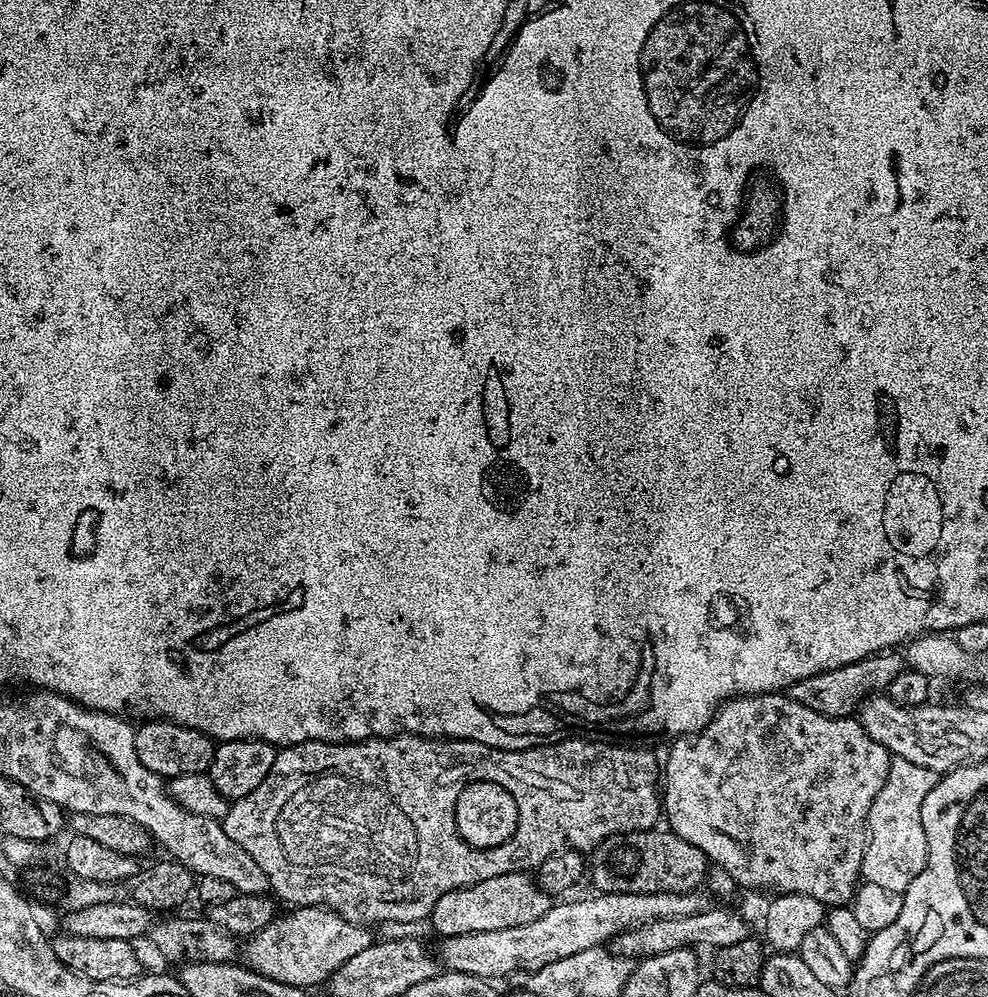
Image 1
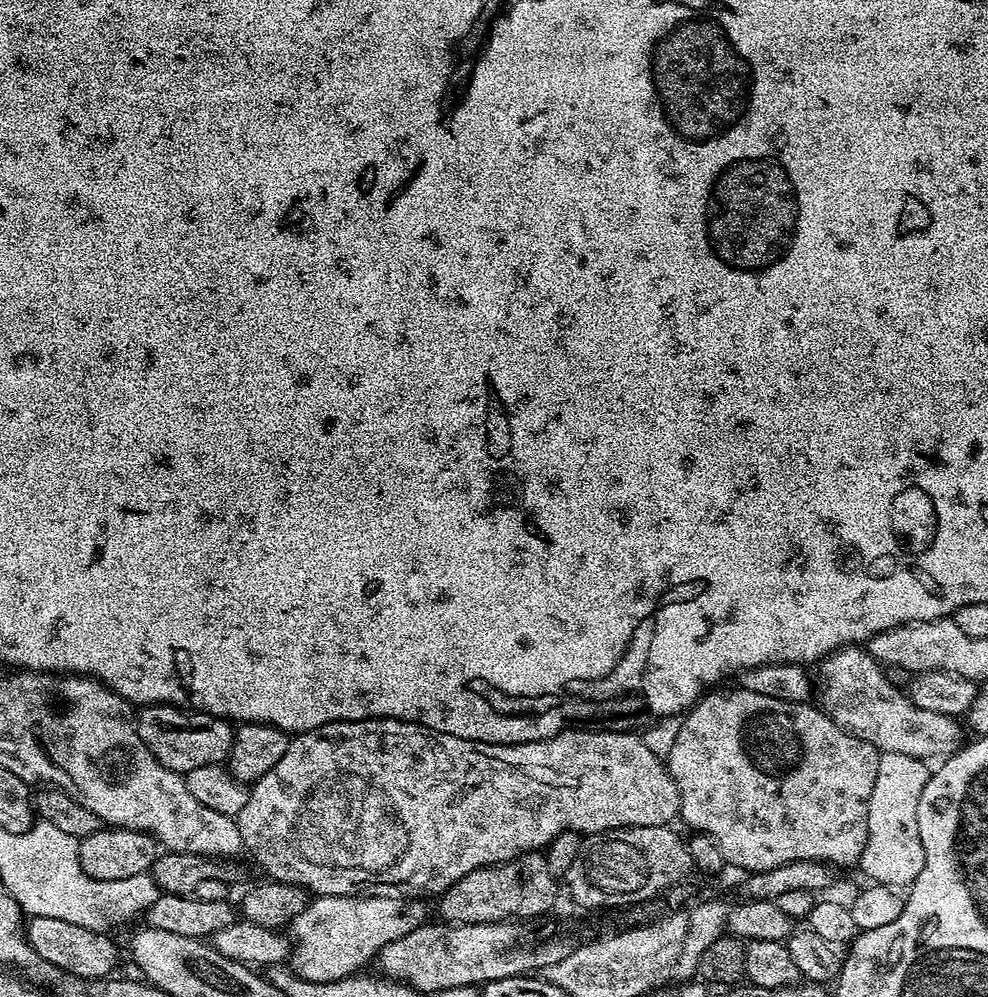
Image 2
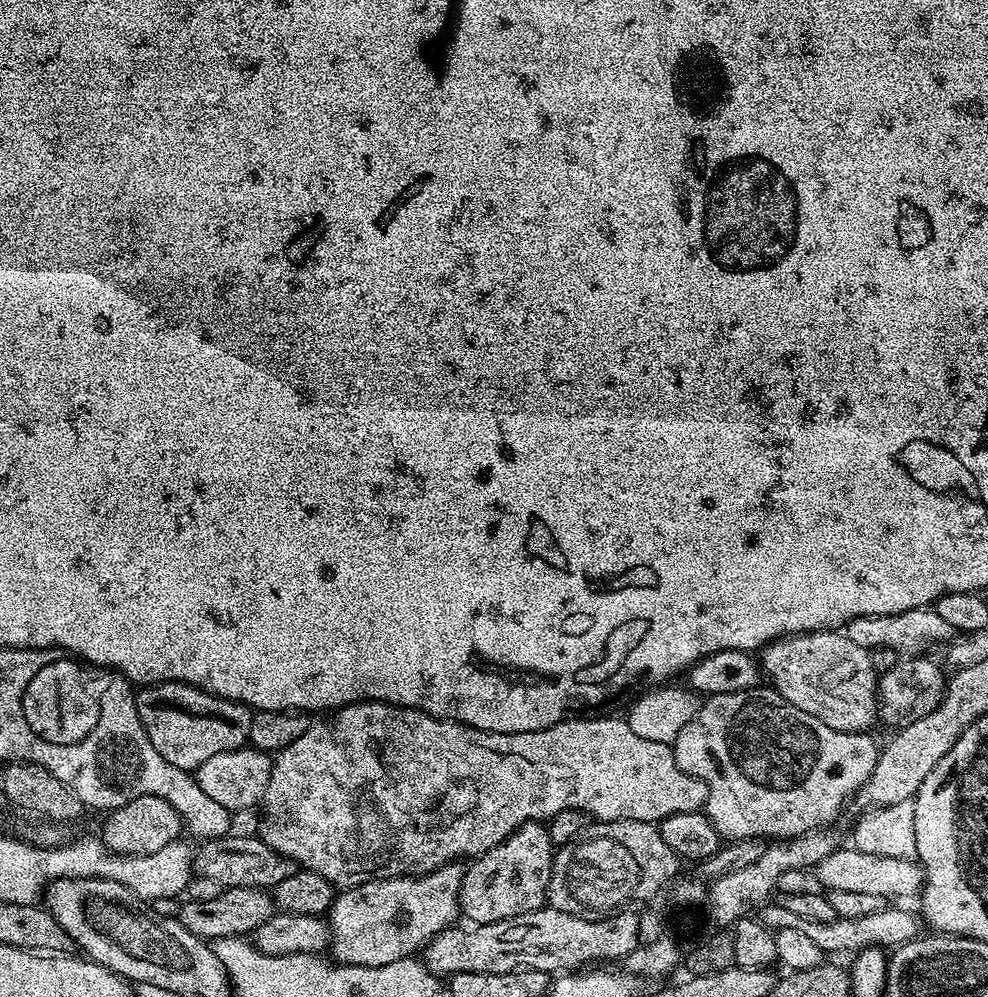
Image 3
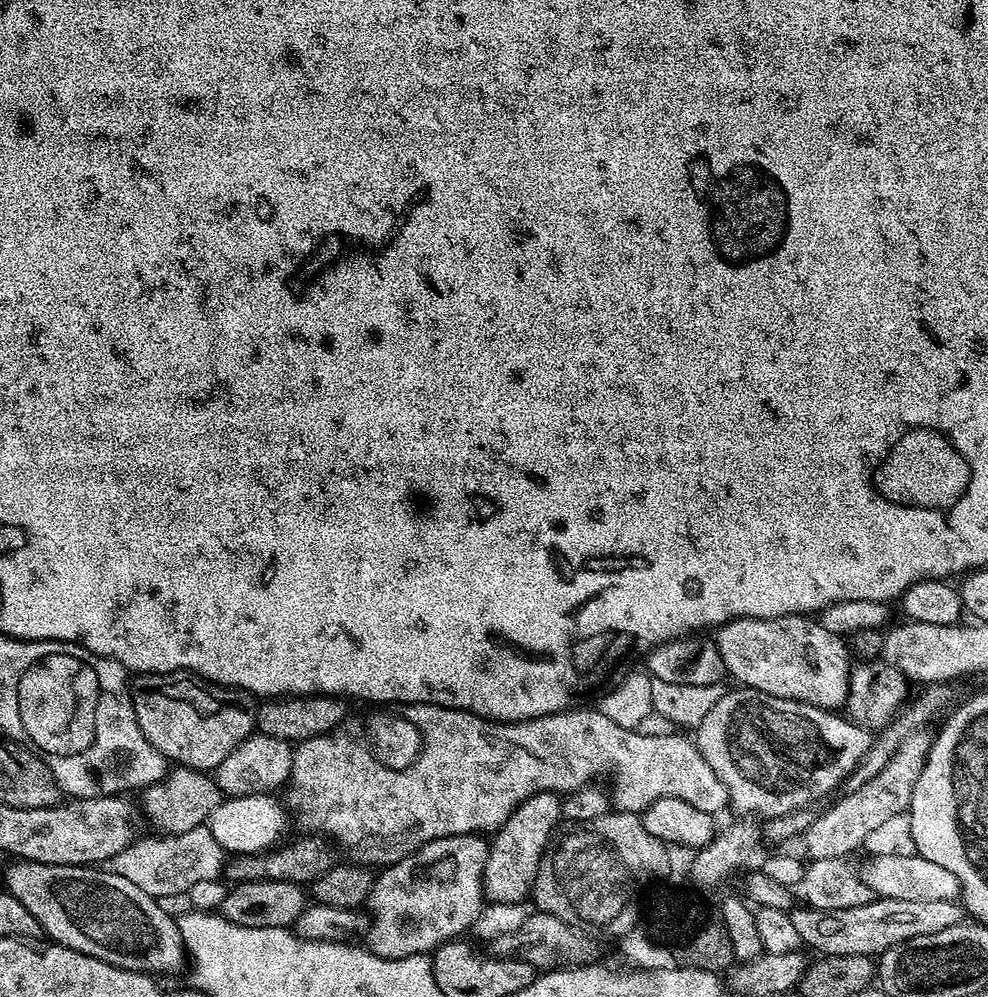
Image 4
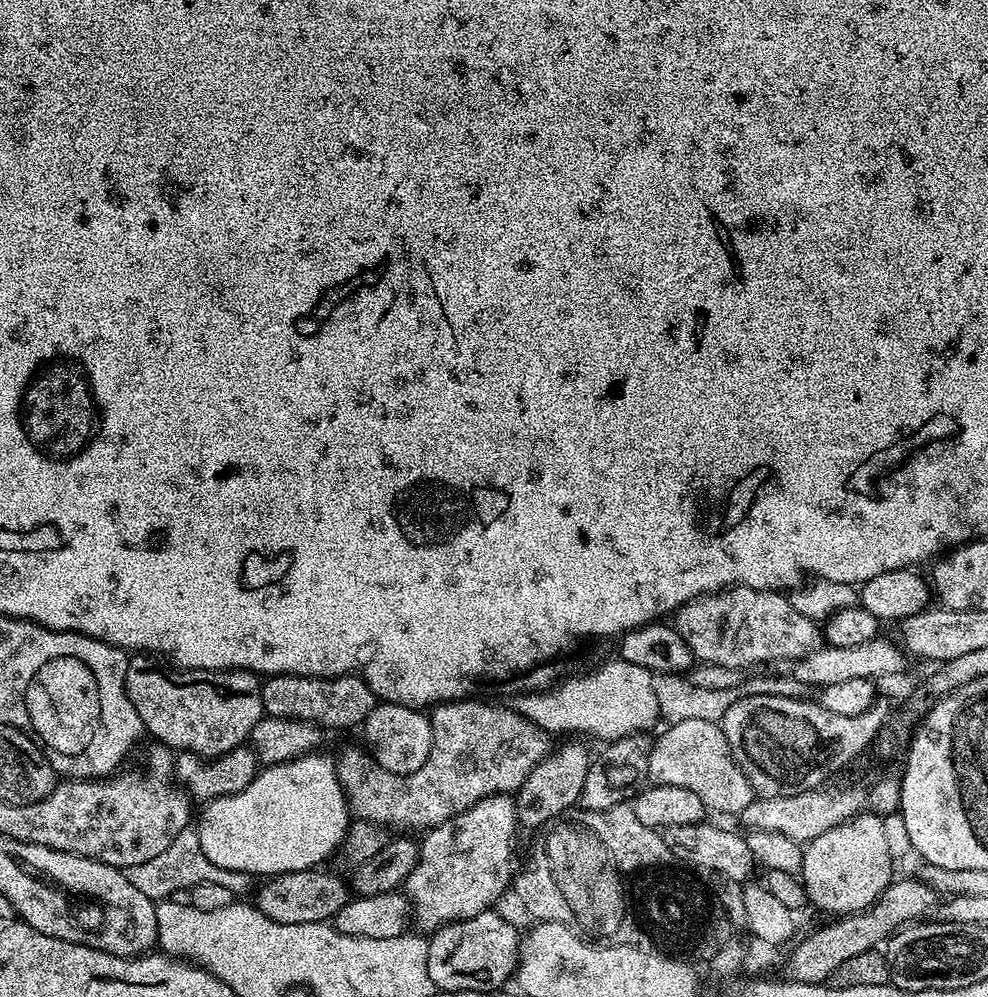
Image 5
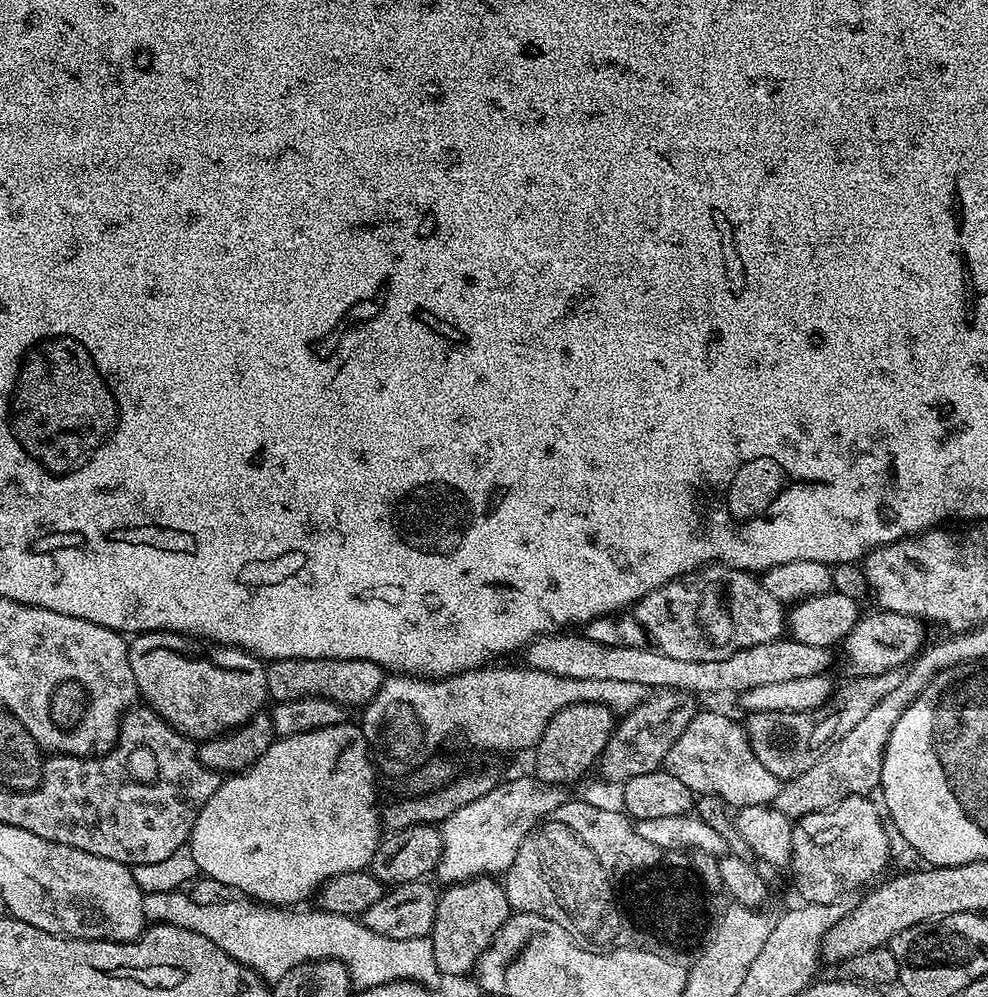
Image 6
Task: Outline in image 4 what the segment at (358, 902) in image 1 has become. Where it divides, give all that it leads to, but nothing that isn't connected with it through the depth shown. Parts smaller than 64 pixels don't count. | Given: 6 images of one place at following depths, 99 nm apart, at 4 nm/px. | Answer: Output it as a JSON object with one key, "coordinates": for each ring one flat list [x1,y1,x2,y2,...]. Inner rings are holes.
{"coordinates":[[405,704,402,708,402,715,414,724,421,732,423,748,420,756,415,762,401,771,388,769,380,765,371,754,371,750,363,739,352,732,347,732,347,727,341,726,327,732,324,736,315,736,309,740,301,740,292,750,292,772,288,775,286,791,288,791,288,800,286,804,289,809,296,811,296,820,304,828,309,828,309,833,319,834,324,838,331,838,337,845,341,844,344,848,356,852,354,856,355,863,361,866,387,866,396,864,402,858,406,858,412,852,416,852,423,844,428,844,438,838,447,836,471,836,473,834,492,834,496,829,501,828,510,818,510,814,526,798,530,798,535,792,554,792,557,794,569,794,591,785,596,775,604,776,609,772,612,775,612,788,610,787,610,800,613,805,621,812,641,813,650,806,650,802,658,802,658,798,682,798,682,802,690,802,690,806,695,806,698,810,706,810,713,814,719,814,723,808,729,807,728,791,726,786,710,770,710,762,702,758,702,754,697,750,695,743,688,740,680,734,667,736,660,734,654,737,653,734,644,734,639,730,623,728,618,726,617,722,612,722,599,707,584,708,588,706,576,706,567,712,555,712,549,716,539,716,533,720,514,720,511,722,501,722,499,720,488,720,485,716,479,716,473,712,463,712,457,708,443,708,437,704]]}

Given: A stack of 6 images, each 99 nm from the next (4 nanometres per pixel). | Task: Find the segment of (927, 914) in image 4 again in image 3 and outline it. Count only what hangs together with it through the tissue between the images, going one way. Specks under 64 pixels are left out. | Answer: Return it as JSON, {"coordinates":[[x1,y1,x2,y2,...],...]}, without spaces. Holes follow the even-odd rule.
{"coordinates":[[768,902,759,909,758,921,773,934,778,930,799,930,806,938,810,938,810,942,814,942,814,946,818,946,818,950,826,954,832,954,832,952,855,954,864,948,895,950,901,944,917,939,921,931,919,928,922,928,917,913,915,916,908,908,888,908,888,906,881,906,874,914,862,914,862,918,837,918,820,922,807,920,775,902]]}

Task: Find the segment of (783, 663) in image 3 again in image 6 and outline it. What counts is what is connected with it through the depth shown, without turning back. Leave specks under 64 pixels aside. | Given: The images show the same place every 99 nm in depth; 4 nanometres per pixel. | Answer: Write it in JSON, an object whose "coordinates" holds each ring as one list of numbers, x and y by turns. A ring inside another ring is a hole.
{"coordinates":[[717,563,655,588,635,604,634,615,651,647,670,658,682,658,686,662,718,662,722,658,730,658,730,654,743,648,762,646,771,640,781,639,786,632,785,605,767,593,755,575,743,572,740,568,725,568]]}

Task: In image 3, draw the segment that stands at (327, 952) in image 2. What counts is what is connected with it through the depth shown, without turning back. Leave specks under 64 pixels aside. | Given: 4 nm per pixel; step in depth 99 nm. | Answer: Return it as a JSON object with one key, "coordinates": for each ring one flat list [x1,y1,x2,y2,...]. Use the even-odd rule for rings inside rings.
{"coordinates":[[460,862,443,864,441,868,434,869,433,872,423,874,409,874,406,876,390,876,382,880,368,880,365,884,359,884,356,888,343,889,332,901,331,908,326,913,326,919,332,931,332,942,330,945,330,956,335,963,353,964,354,966,386,966,390,962,398,962,415,957,417,953,424,949,442,930,453,927,461,919,460,891,462,890,462,878,464,877,465,865]]}

